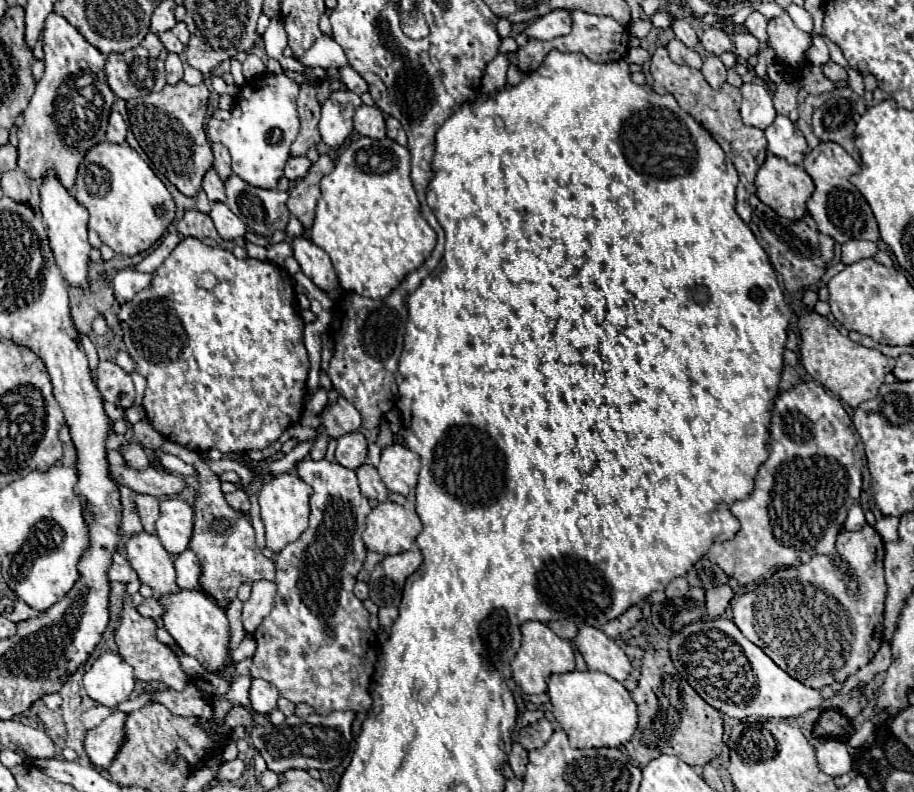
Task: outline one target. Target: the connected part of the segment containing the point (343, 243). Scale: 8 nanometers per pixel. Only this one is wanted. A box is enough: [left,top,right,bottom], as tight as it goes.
[310,137,436,299]

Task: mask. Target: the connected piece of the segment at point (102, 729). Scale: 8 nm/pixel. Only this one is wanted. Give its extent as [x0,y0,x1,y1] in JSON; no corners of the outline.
[84,711,126,769]

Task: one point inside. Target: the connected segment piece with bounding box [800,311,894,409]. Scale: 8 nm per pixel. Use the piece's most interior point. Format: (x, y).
(852, 372)

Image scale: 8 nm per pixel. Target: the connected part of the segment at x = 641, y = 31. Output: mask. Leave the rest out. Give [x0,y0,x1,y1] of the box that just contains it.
[628,19,650,39]

